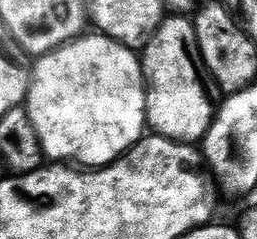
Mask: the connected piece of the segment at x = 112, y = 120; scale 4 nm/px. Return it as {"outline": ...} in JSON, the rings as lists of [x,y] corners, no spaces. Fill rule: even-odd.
{"outline":[[[100,33],[89,34],[82,34],[62,47],[48,51],[34,62],[37,64],[32,64],[27,110],[35,133],[39,133],[42,152],[53,158],[50,160],[96,169],[114,163],[146,134],[145,83],[134,48],[125,47]]]}

